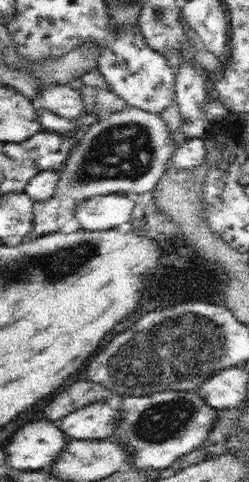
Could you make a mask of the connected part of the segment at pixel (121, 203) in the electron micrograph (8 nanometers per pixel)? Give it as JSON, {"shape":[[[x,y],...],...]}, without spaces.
{"shape":[[[112,193],[87,198],[75,208],[76,220],[82,230],[102,232],[112,230],[124,222],[131,222],[135,202],[126,193]]]}

